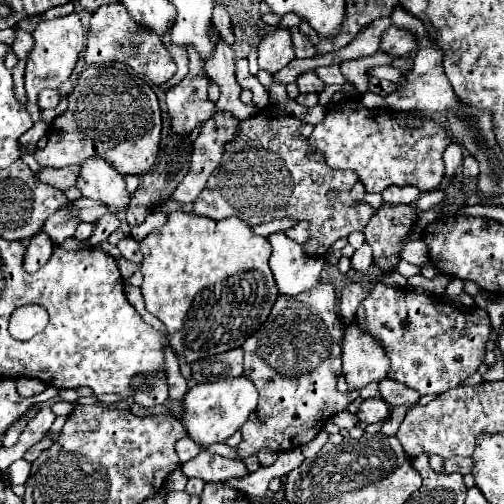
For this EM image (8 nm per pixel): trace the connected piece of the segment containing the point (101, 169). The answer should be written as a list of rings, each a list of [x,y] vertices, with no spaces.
[[[88,157],[82,161],[76,187],[84,197],[106,203],[112,213],[124,209],[130,203],[130,195],[126,195],[124,187],[124,177],[100,157]]]

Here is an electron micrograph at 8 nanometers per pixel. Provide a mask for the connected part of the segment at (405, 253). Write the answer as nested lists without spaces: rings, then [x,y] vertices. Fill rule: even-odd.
[[[420,239],[406,243],[400,253],[400,259],[406,263],[412,263],[412,265],[418,265],[418,267],[426,265],[426,245]]]

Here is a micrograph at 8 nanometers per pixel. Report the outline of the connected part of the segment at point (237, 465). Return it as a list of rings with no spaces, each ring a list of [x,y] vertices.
[[[202,451],[198,457],[186,461],[182,465],[182,471],[186,477],[200,477],[206,483],[222,483],[248,475],[248,467],[242,463],[242,459],[224,459],[208,451]]]

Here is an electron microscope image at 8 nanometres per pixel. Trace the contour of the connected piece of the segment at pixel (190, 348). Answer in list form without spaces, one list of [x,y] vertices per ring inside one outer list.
[[[174,211],[168,215],[162,229],[152,231],[140,241],[140,251],[144,255],[140,267],[144,281],[140,289],[146,301],[146,311],[166,325],[172,349],[178,355],[184,355],[188,363],[240,347],[266,321],[278,299],[278,289],[274,287],[274,277],[268,267],[272,247],[266,237],[254,235],[238,217],[214,221],[194,213]]]

